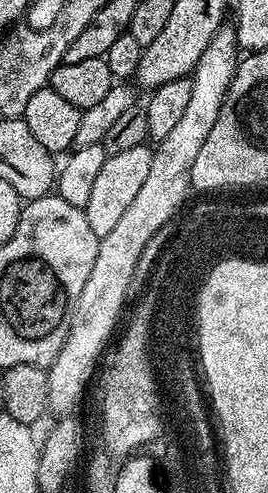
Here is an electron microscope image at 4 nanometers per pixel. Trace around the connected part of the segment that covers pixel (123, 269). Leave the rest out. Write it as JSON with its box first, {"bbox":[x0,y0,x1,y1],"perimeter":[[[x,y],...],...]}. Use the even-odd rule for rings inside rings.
{"bbox":[47,26,242,417],"perimeter":[[[222,26],[218,33],[214,33],[214,37],[210,37],[210,45],[206,45],[202,57],[198,57],[198,65],[192,70],[190,101],[186,104],[178,126],[155,144],[150,173],[146,176],[142,190],[134,196],[134,201],[126,213],[122,213],[114,229],[110,229],[110,233],[100,239],[98,257],[94,257],[94,269],[90,269],[90,277],[86,277],[86,285],[82,285],[82,293],[71,308],[66,341],[56,360],[47,368],[48,410],[53,416],[64,417],[72,413],[79,405],[88,382],[93,382],[98,364],[105,354],[104,346],[120,319],[128,286],[136,275],[136,266],[148,242],[175,217],[176,210],[183,205],[184,198],[190,192],[190,169],[194,165],[194,157],[198,157],[202,141],[206,141],[214,121],[218,121],[218,109],[222,109],[226,89],[234,77],[241,55],[242,48],[236,42],[235,26]]]}

